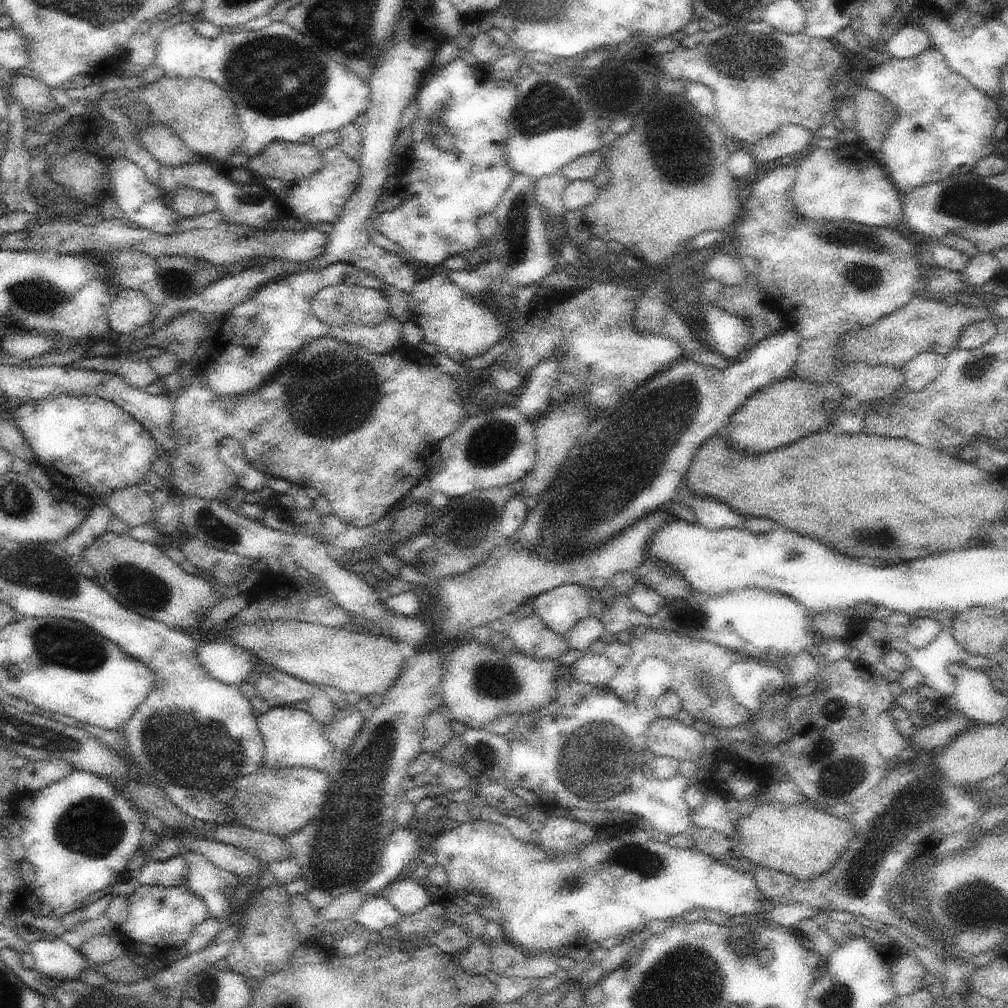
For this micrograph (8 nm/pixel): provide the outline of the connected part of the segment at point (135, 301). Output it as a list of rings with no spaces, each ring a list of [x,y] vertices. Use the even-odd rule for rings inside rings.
[[[126,288],[117,291],[116,298],[108,308],[110,326],[118,335],[131,335],[136,328],[152,322],[155,307],[142,292]]]

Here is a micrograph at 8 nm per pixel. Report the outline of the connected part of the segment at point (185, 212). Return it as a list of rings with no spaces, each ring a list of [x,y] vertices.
[[[190,187],[178,188],[172,197],[170,208],[182,218],[210,214],[219,208],[214,195]]]

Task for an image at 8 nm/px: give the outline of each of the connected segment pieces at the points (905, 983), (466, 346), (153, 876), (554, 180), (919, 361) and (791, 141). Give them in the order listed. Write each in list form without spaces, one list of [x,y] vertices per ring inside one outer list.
[[[915,952],[896,956],[897,961],[891,968],[893,986],[899,997],[912,995],[925,987],[927,970]]]
[[[434,268],[434,274],[429,277],[428,280],[417,280],[416,288],[412,288],[412,290],[408,293],[409,296],[409,304],[411,308],[411,320],[414,321],[420,328],[422,328],[422,332],[424,332],[424,340],[425,342],[428,342],[428,344],[434,344],[438,348],[438,352],[442,352],[444,354],[447,354],[450,356],[450,358],[453,358],[456,360],[456,362],[465,364],[466,361],[468,361],[469,358],[472,358],[473,356],[482,356],[482,354],[485,354],[496,346],[500,340],[502,340],[506,336],[506,328],[504,328],[504,318],[502,318],[502,314],[498,314],[496,310],[494,310],[494,306],[492,306],[492,300],[490,300],[490,306],[488,304],[480,304],[480,300],[478,298],[474,298],[474,296],[470,296],[470,294],[466,294],[460,286],[457,284],[454,284],[450,280],[450,278],[446,278],[445,274],[442,274],[440,272],[439,268]]]
[[[178,854],[170,860],[164,862],[152,861],[146,859],[141,864],[142,872],[138,876],[138,880],[142,884],[158,884],[156,886],[177,887],[184,885],[188,876],[188,862],[186,859]]]
[[[561,171],[540,177],[536,181],[536,200],[540,206],[554,213],[568,213],[564,206],[564,192],[568,188],[569,178],[566,178]]]
[[[925,352],[913,358],[904,369],[905,385],[911,391],[926,388],[946,370],[947,358],[936,352]]]
[[[788,124],[770,134],[768,138],[760,140],[750,150],[754,150],[752,156],[756,158],[756,164],[768,164],[774,160],[782,160],[786,156],[800,158],[800,154],[804,155],[814,146],[815,137],[816,135],[804,126]]]

